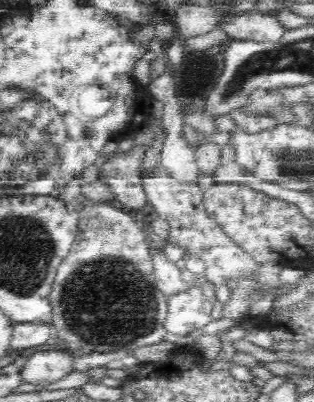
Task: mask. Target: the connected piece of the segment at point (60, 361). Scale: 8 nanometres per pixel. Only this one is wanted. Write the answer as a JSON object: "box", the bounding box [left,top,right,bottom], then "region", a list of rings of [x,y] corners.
{"box":[19,348,73,386],"region":[[[45,348],[35,351],[21,367],[19,377],[22,383],[48,386],[62,380],[72,372],[73,360],[67,351]]]}

